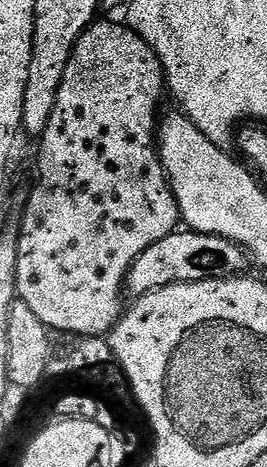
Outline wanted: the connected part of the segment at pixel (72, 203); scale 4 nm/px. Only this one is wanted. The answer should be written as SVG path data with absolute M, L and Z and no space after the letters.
M96 21L88 27L87 32L77 41L77 45L69 57L69 65L65 65L65 77L61 77L61 89L57 93L57 105L53 105L53 113L49 117L49 125L45 129L43 136L38 140L39 180L36 181L35 188L32 189L31 196L27 199L27 208L23 211L23 219L21 218L21 226L19 228L19 248L17 249L17 299L18 302L29 305L29 309L33 309L33 314L51 331L64 331L69 334L100 337L110 333L111 330L115 328L116 323L119 322L125 310L125 302L123 303L123 299L125 300L125 284L127 281L127 274L133 265L133 261L137 261L137 257L141 257L141 253L145 253L145 249L149 249L149 245L157 245L157 241L161 241L161 237L169 237L177 230L181 223L179 206L175 200L175 194L171 188L171 183L167 179L167 174L163 171L163 163L159 159L159 149L157 146L157 120L160 118L159 106L163 103L163 95L165 96L163 66L155 50L153 50L136 31L131 30L130 26L124 25L122 22L120 23L121 24L102 23L102 21Z

